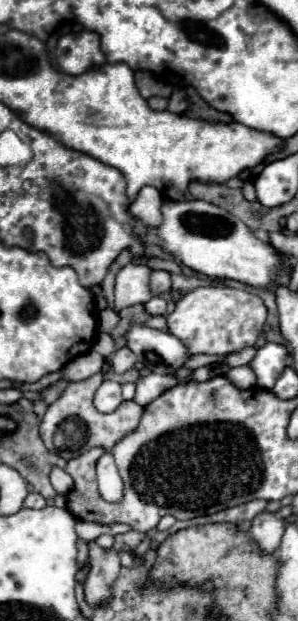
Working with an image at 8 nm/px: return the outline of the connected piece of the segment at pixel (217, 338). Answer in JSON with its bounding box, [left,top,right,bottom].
[168,286,266,354]

